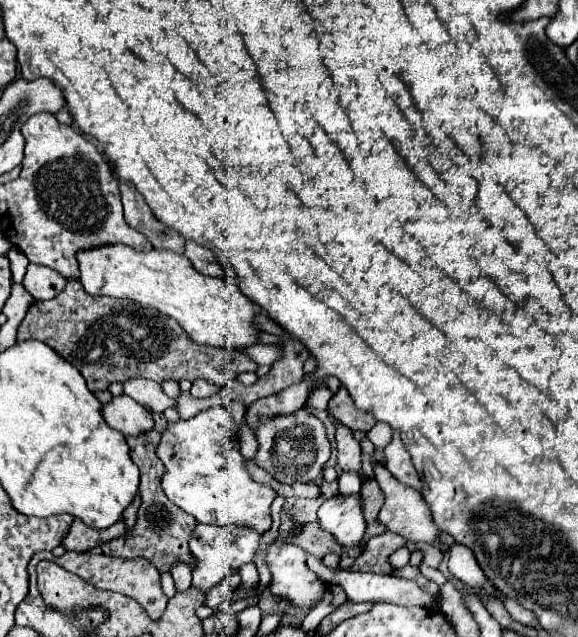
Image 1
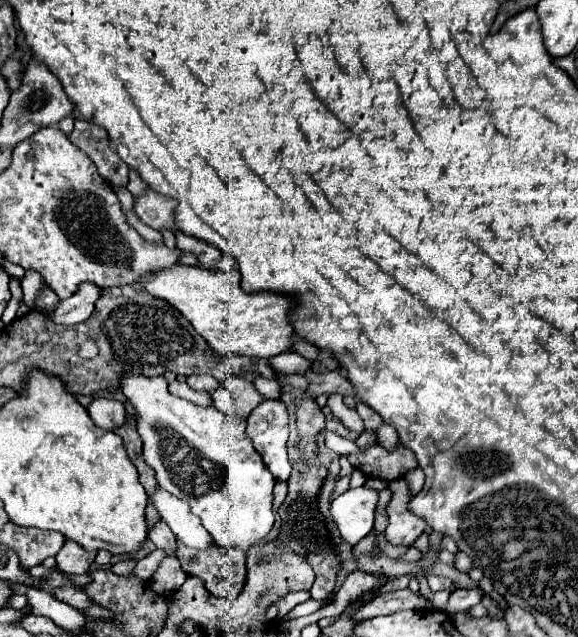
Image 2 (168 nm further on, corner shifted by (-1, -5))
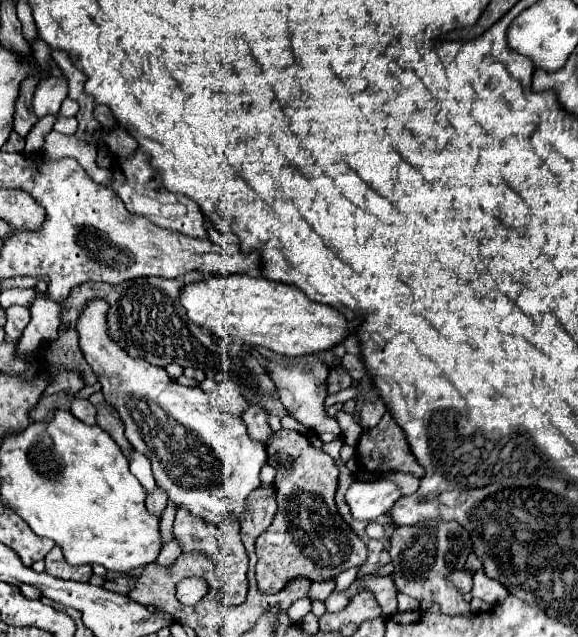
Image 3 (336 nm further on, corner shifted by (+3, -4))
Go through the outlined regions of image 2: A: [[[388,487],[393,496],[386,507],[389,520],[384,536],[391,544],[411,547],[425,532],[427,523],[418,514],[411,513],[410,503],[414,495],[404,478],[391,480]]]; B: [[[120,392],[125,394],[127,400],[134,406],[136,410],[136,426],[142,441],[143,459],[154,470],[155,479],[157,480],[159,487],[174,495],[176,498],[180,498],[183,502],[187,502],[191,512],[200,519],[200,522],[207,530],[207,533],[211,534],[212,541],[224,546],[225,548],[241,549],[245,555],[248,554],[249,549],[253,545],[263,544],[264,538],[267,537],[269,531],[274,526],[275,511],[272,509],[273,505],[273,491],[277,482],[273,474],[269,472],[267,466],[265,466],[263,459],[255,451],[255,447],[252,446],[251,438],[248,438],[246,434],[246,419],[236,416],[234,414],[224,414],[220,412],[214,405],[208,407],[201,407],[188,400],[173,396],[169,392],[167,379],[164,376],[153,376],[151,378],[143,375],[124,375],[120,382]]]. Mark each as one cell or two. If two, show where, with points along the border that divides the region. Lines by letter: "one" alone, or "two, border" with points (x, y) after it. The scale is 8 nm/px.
A: one
B: one

